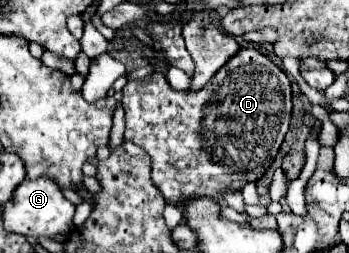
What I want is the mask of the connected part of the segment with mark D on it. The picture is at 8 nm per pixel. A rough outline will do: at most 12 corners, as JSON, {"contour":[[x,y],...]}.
{"contour":[[243,47],[197,93],[127,81],[125,141],[167,203],[259,181],[289,77]]}

